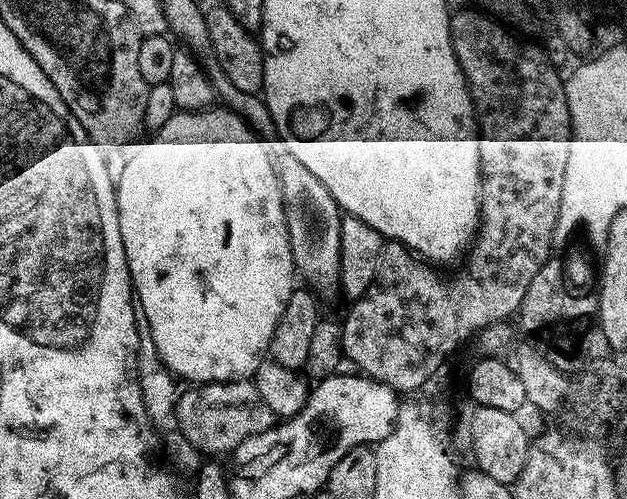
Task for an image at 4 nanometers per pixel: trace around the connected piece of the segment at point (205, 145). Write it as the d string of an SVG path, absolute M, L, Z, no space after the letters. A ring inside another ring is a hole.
M204 112L199 115L200 123L197 124L196 130L201 134L201 138L164 138L156 136L153 142L148 142L132 159L128 162L128 167L124 170L124 175L118 178L116 186L116 211L120 213L120 235L122 236L122 244L124 245L124 255L128 261L128 275L132 277L132 289L134 291L135 301L138 308L142 312L146 312L146 320L150 324L150 332L154 336L154 344L158 348L158 356L168 365L169 370L176 375L177 379L184 380L189 378L192 384L207 384L209 382L239 382L248 380L255 375L265 361L266 355L269 353L272 345L272 337L274 336L274 328L278 324L278 320L282 316L282 308L286 308L286 304L290 300L294 289L294 267L292 265L292 249L290 248L290 240L288 239L288 229L286 228L286 216L284 215L284 201L282 200L282 188L278 184L278 176L276 175L276 167L274 165L273 155L268 155L268 150L259 142L261 139L256 136L249 136L250 131L241 122L235 114L231 112L223 112L224 114L212 114L213 112Z

